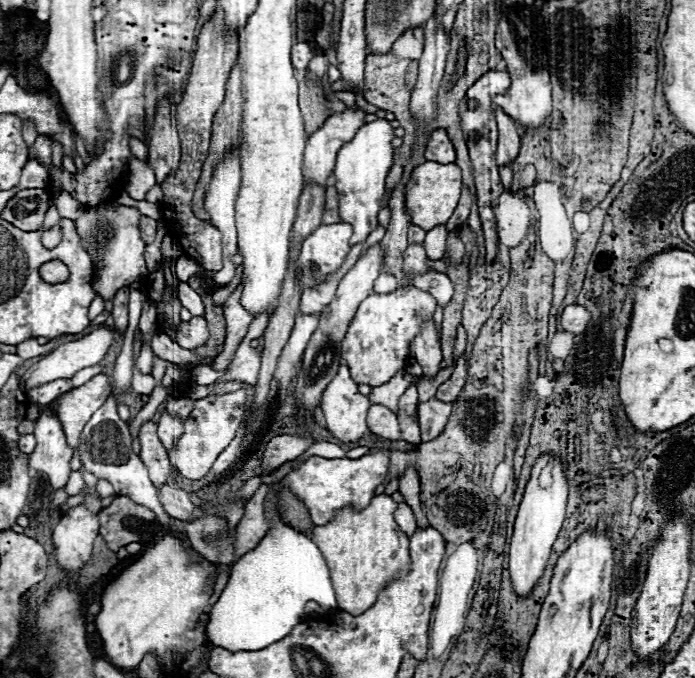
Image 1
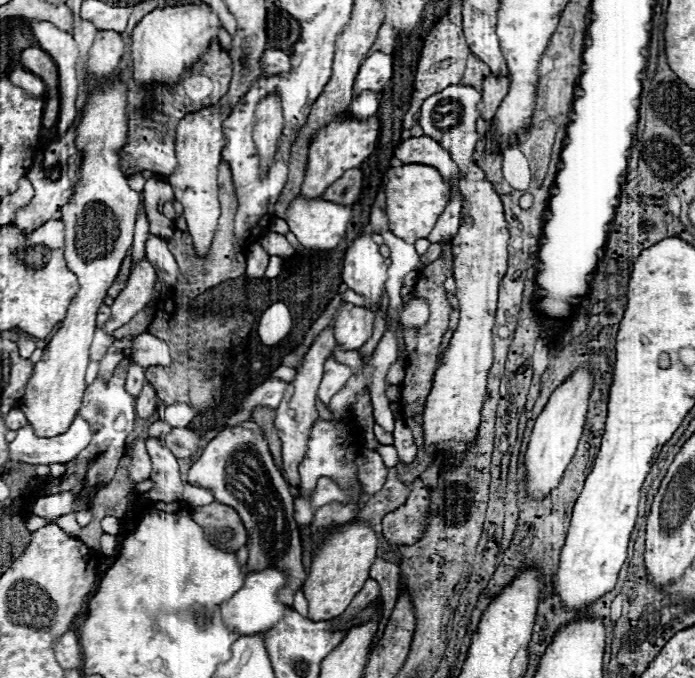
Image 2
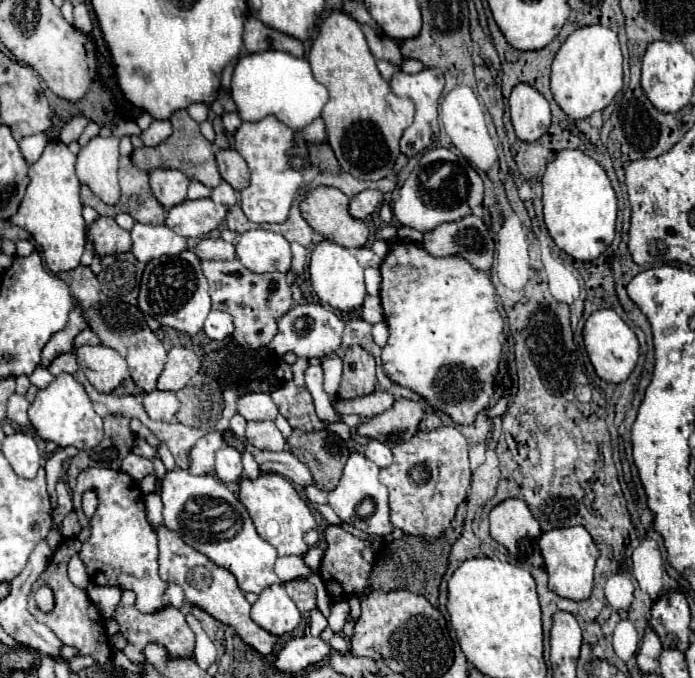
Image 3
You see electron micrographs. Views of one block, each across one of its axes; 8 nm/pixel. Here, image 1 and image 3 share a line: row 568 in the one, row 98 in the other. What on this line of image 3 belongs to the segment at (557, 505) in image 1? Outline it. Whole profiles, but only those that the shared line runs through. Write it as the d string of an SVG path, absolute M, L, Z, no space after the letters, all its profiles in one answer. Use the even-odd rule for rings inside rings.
M528 84L514 86L510 94L510 114L516 136L524 142L536 142L550 128L548 102Z

